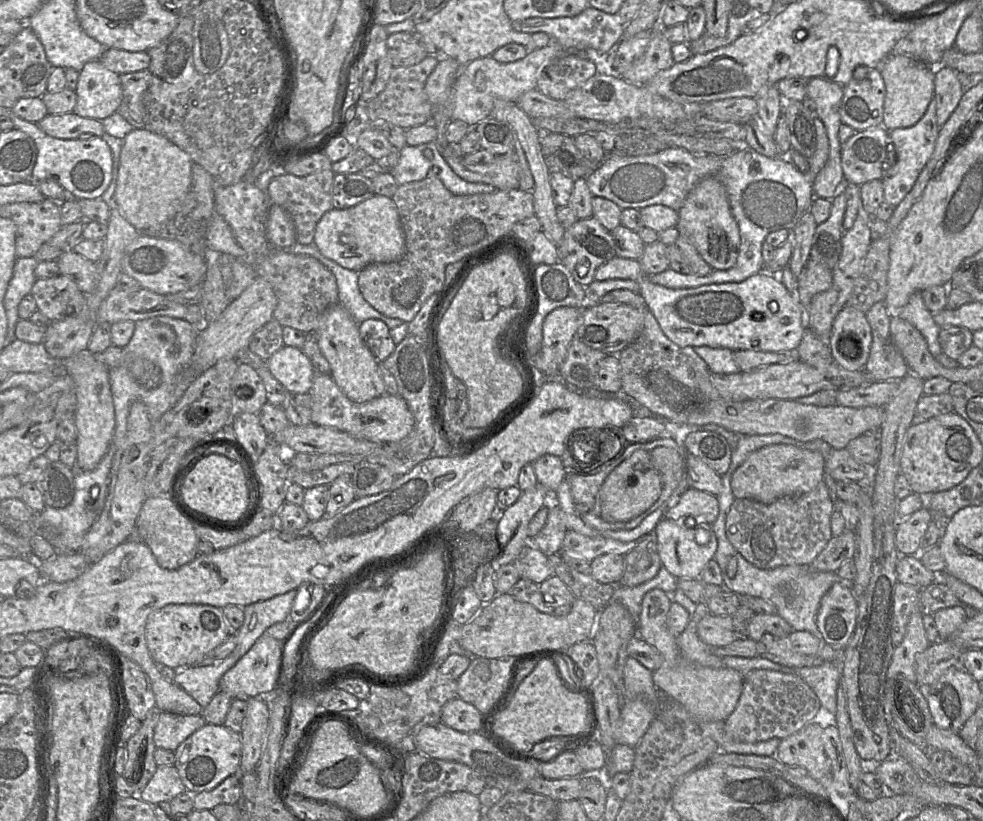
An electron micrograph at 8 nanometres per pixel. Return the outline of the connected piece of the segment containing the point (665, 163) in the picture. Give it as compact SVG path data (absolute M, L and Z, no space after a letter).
M821 119L814 120L814 125L816 150L808 159L809 169L805 173L800 172L787 158L769 158L750 147L728 156L695 156L682 148L667 148L652 155L606 158L600 167L586 178L586 182L595 197L606 198L621 209L641 210L651 205L664 205L678 211L701 180L712 176L718 178L726 189L740 232L740 251L735 265L725 271L713 270L707 276L680 274L667 269L648 277L651 282L671 289L738 283L764 271L762 245L767 235L779 230L792 230L800 218L810 211L815 198L814 180L829 155L826 128Z

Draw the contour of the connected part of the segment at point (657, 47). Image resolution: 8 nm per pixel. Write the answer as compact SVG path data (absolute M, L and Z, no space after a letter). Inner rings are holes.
M663 28L654 32L645 53L624 73L622 79L633 85L643 86L657 73L667 70L675 63L672 44L663 34Z

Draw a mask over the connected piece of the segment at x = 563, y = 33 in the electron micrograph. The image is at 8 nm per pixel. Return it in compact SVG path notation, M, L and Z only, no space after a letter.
M589 6L583 12L574 17L541 18L533 17L512 22L512 27L518 32L534 34L547 33L552 41L558 42L568 52L574 52L580 57L600 60L609 55L621 41L625 26L617 14L608 14Z

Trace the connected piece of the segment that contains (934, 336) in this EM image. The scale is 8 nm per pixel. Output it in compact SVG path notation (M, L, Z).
M920 292L911 295L908 303L893 312L897 316L911 323L925 338L930 353L936 357L942 353L939 342L940 327L934 322L933 313L925 306Z

